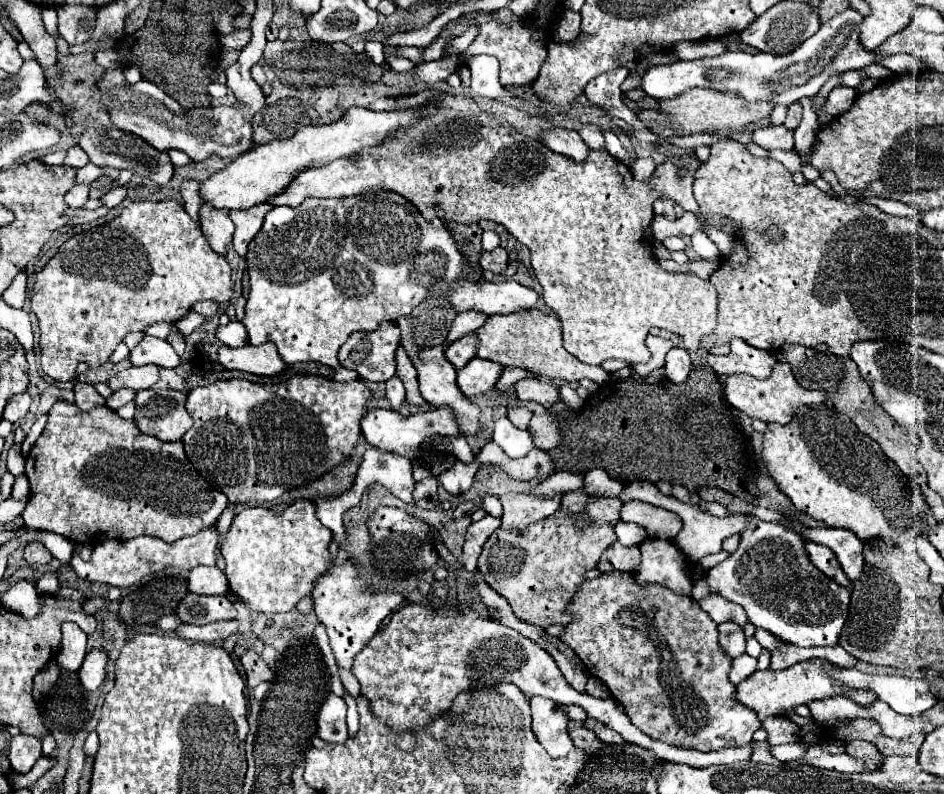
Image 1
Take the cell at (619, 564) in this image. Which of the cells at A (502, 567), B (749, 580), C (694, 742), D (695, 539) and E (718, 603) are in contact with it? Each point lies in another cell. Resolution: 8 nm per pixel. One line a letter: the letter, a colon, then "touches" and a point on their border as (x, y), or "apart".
A: touches (603, 552)
B: apart
C: touches (617, 570)
D: apart
E: apart

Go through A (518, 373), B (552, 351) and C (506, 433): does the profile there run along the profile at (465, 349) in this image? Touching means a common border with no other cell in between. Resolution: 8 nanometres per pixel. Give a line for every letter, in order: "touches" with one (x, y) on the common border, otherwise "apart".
A: apart
B: touches (476, 344)
C: apart

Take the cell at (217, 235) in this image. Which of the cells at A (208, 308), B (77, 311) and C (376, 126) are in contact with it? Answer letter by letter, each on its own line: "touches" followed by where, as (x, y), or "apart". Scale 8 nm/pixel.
A: apart
B: touches (209, 243)
C: touches (215, 207)

